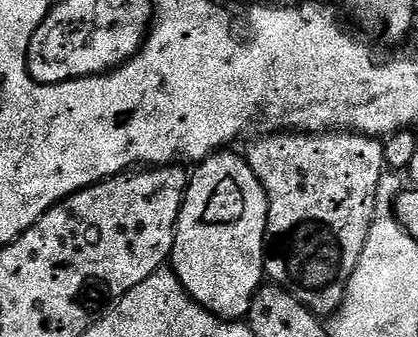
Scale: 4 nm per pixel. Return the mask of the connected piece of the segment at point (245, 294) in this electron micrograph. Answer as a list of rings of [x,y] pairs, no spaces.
[[[234,151],[213,153],[195,168],[198,170],[189,178],[168,265],[180,279],[184,291],[188,291],[190,298],[200,303],[200,307],[225,321],[237,321],[249,314],[252,299],[264,284],[268,199],[245,156],[241,152],[230,152]]]

